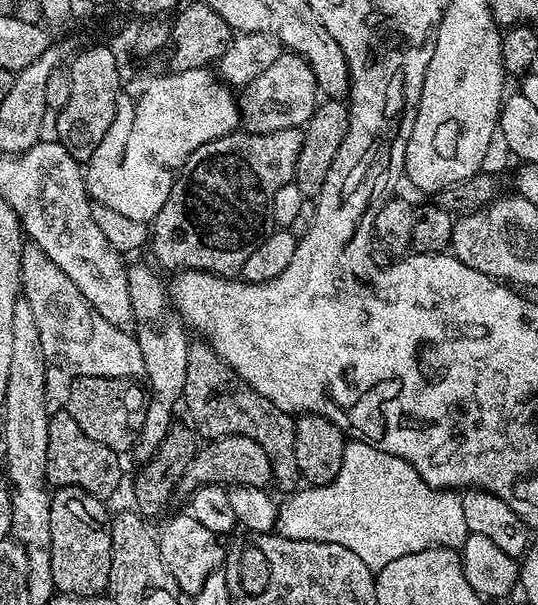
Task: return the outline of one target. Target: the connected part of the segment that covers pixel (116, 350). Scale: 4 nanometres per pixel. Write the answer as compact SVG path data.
M31 241L25 242L20 253L20 285L23 300L30 304L30 311L37 322L43 357L51 368L56 367L66 373L72 373L71 376L74 377L122 378L135 381L144 377L145 363L135 334L107 322L95 310L86 295L78 290L74 281Z

